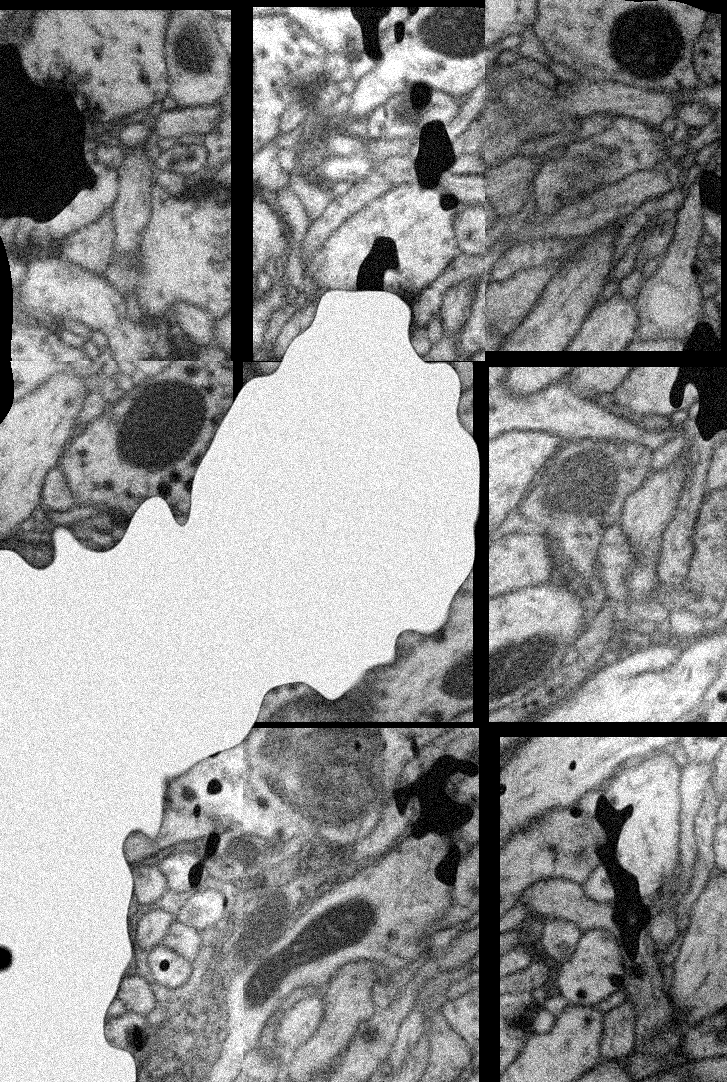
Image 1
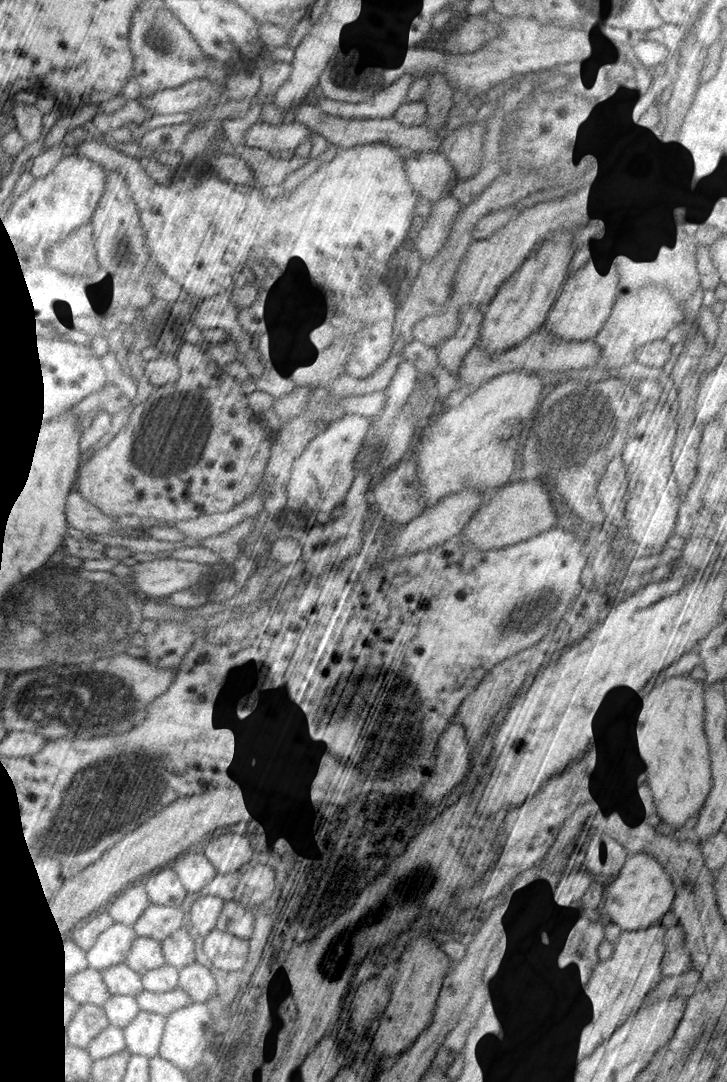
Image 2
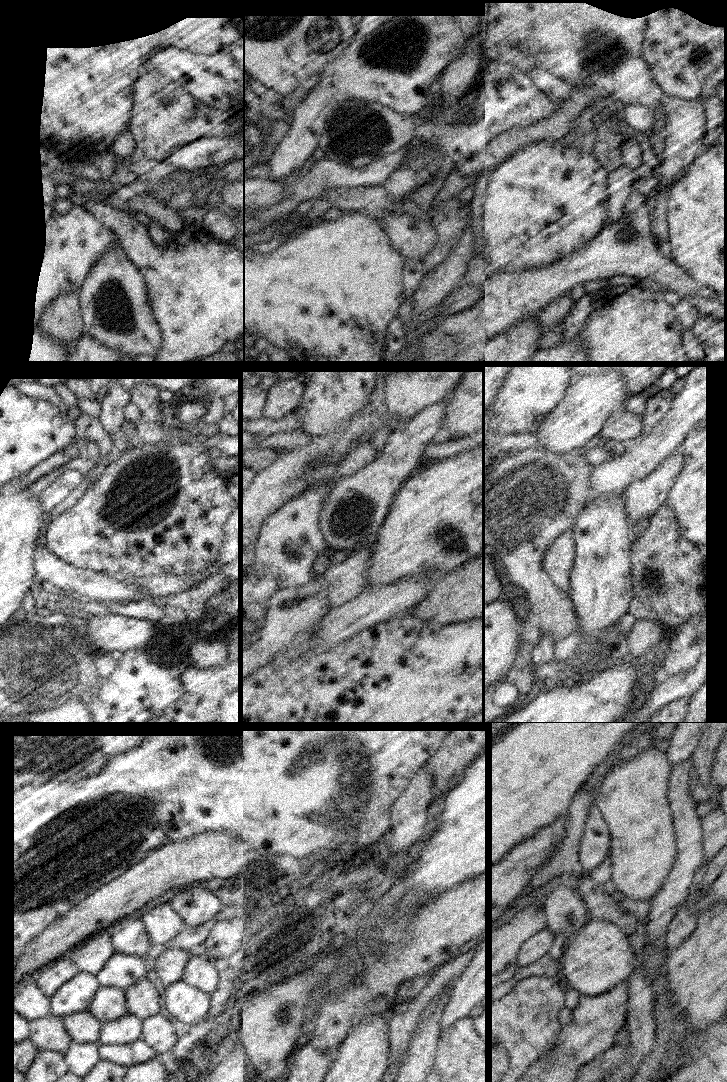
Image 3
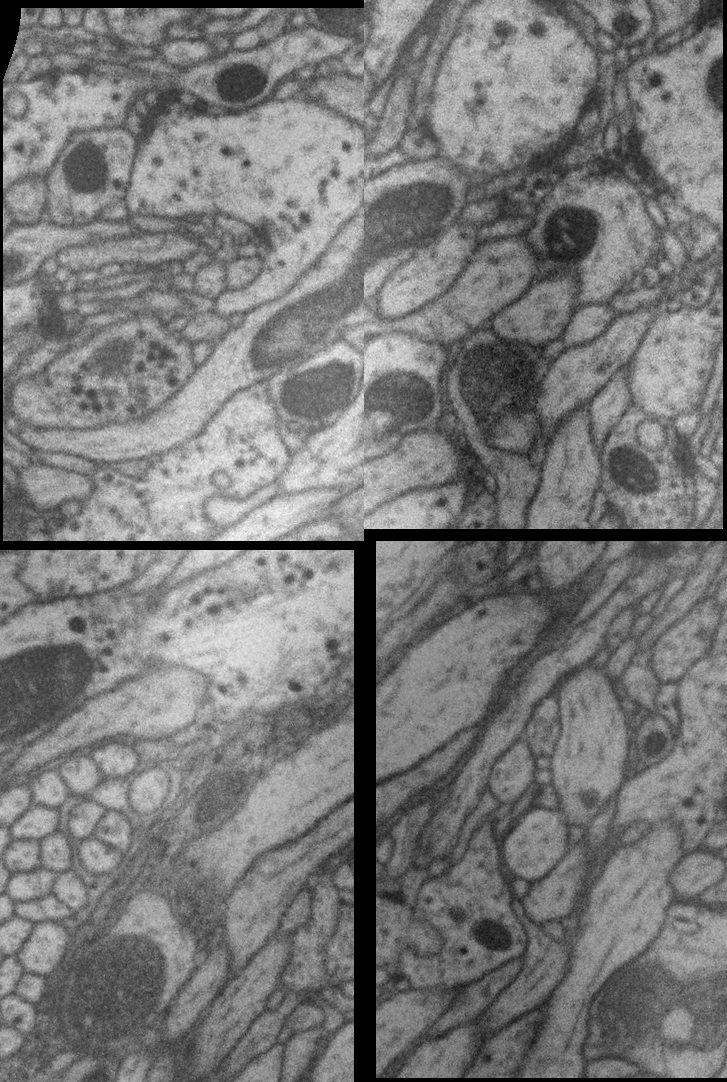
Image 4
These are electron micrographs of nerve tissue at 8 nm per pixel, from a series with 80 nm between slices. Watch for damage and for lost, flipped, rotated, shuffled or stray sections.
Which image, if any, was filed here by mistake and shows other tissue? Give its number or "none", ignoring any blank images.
none

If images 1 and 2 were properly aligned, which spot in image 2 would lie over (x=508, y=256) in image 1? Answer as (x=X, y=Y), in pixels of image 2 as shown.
(x=491, y=216)

